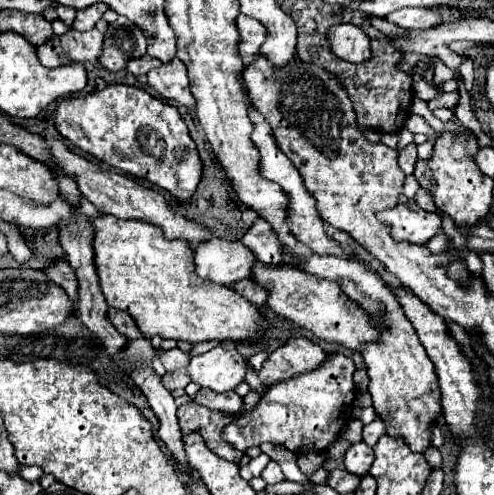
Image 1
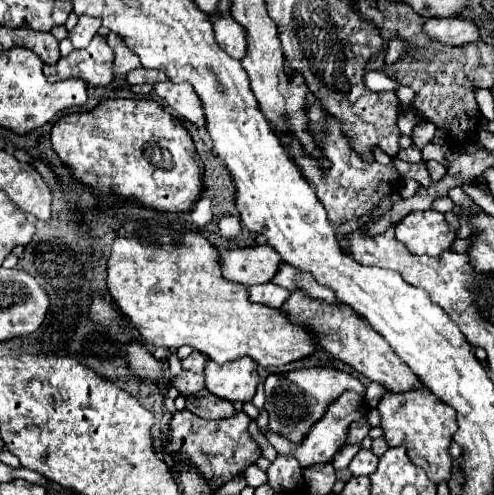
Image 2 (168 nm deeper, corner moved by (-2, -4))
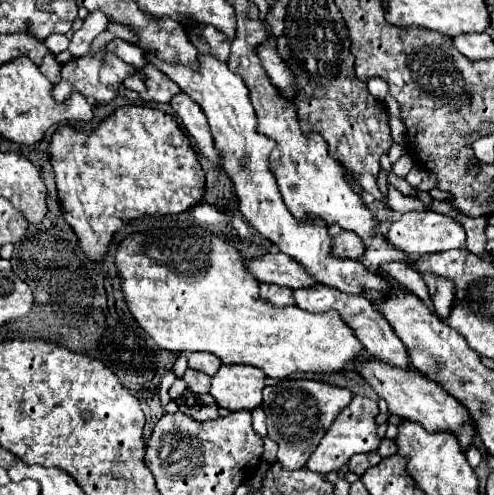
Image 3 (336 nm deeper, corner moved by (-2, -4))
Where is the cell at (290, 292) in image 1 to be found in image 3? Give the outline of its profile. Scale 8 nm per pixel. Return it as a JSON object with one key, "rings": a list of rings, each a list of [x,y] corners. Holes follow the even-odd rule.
{"rings":[[[366,359],[366,367],[362,363],[356,363],[356,369],[374,387],[378,397],[388,403],[388,411],[392,415],[418,423],[426,431],[452,431],[462,451],[466,451],[472,445],[476,431],[466,407],[452,399],[446,391],[442,391],[440,385],[434,385],[430,379],[420,375],[420,371],[416,371],[414,367],[410,367],[410,371],[396,371],[394,367],[384,367],[380,363],[372,363],[372,359]]]}

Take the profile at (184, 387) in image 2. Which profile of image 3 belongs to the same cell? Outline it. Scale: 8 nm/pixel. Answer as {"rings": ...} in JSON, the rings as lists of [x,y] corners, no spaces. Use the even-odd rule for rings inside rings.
{"rings":[[[186,369],[184,381],[186,381],[188,389],[192,389],[192,391],[196,391],[196,393],[208,393],[208,391],[210,391],[210,377],[204,375],[202,371]]]}

